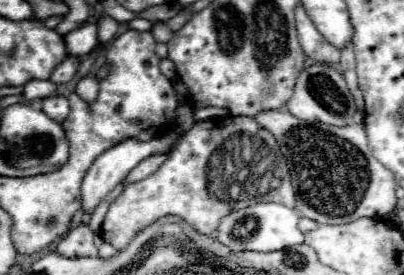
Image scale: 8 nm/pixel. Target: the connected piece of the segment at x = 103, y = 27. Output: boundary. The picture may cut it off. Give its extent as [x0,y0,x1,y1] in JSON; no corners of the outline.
[98,17,118,43]

